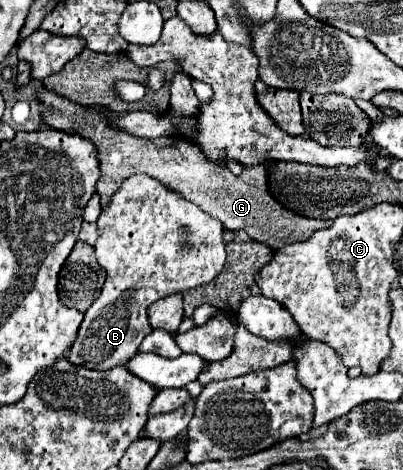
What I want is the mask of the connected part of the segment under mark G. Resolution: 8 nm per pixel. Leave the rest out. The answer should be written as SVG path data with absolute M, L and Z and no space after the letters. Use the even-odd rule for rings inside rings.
M40 85L36 91L36 99L40 101L42 109L42 121L56 129L70 135L80 135L84 139L92 139L96 143L96 153L100 155L100 179L96 183L96 191L102 199L102 207L108 205L114 191L122 185L124 179L136 173L146 173L150 177L156 177L164 187L170 191L180 193L190 203L198 205L204 213L210 217L222 221L222 225L228 231L244 229L254 241L268 243L272 249L284 247L288 243L298 243L300 239L310 237L316 229L328 227L330 221L316 221L302 215L296 215L288 209L284 209L266 189L268 173L264 165L256 167L244 167L242 175L234 175L230 169L216 169L218 163L212 163L202 151L200 145L192 143L190 139L184 139L180 135L172 137L158 137L158 139L142 139L136 135L130 135L122 131L120 127L112 125L106 117L96 115L84 109L78 103L72 103L68 99L62 99L62 95L52 93L52 89Z

